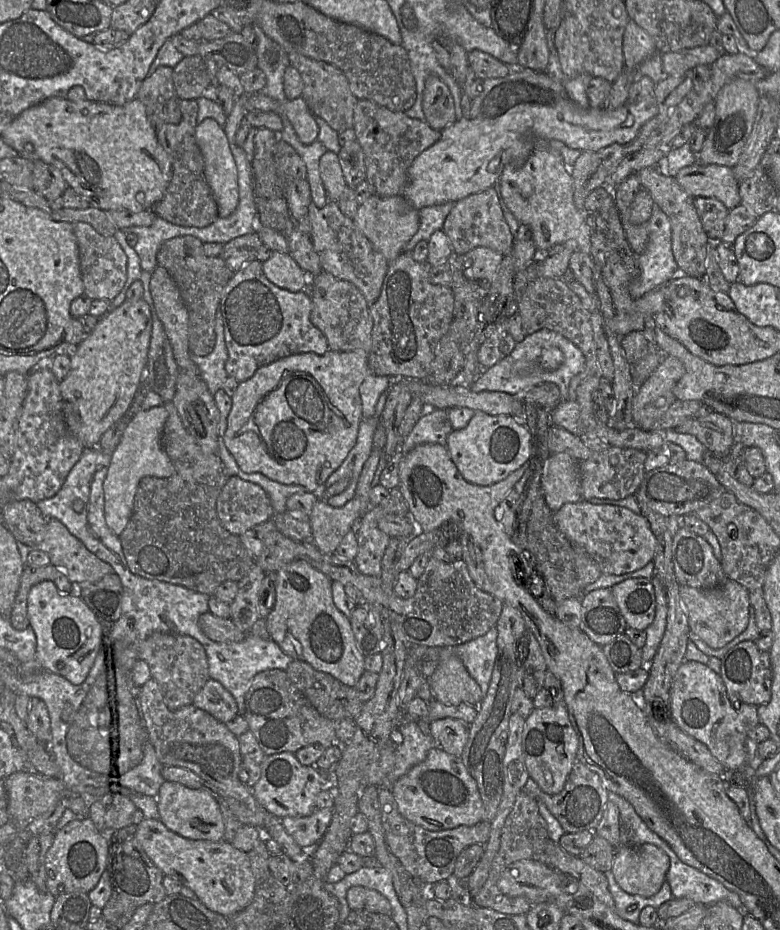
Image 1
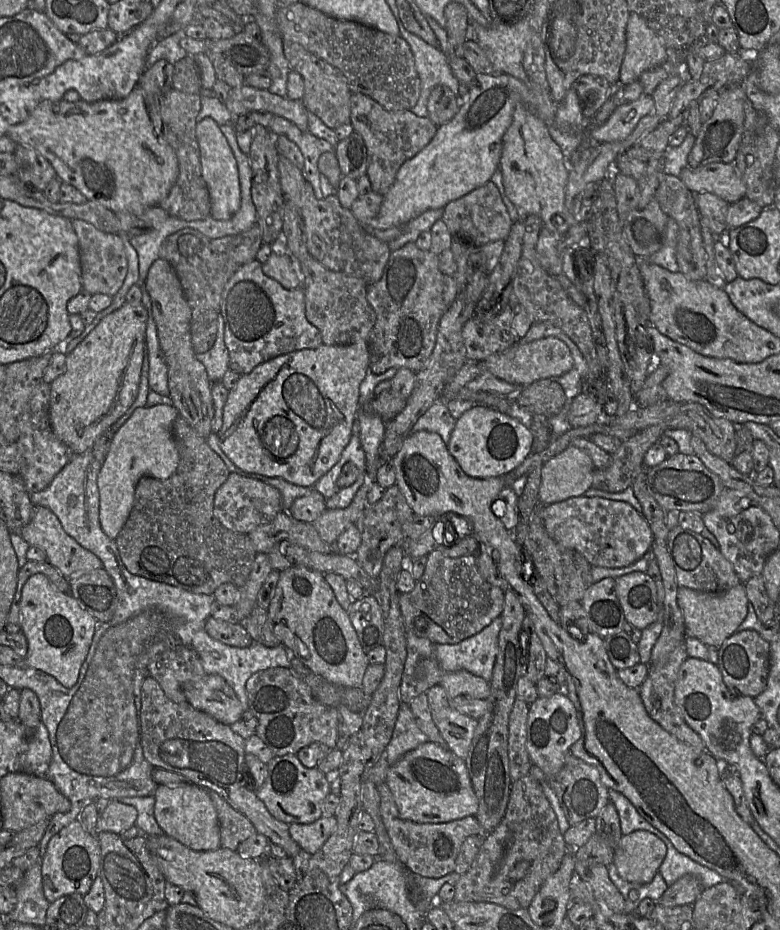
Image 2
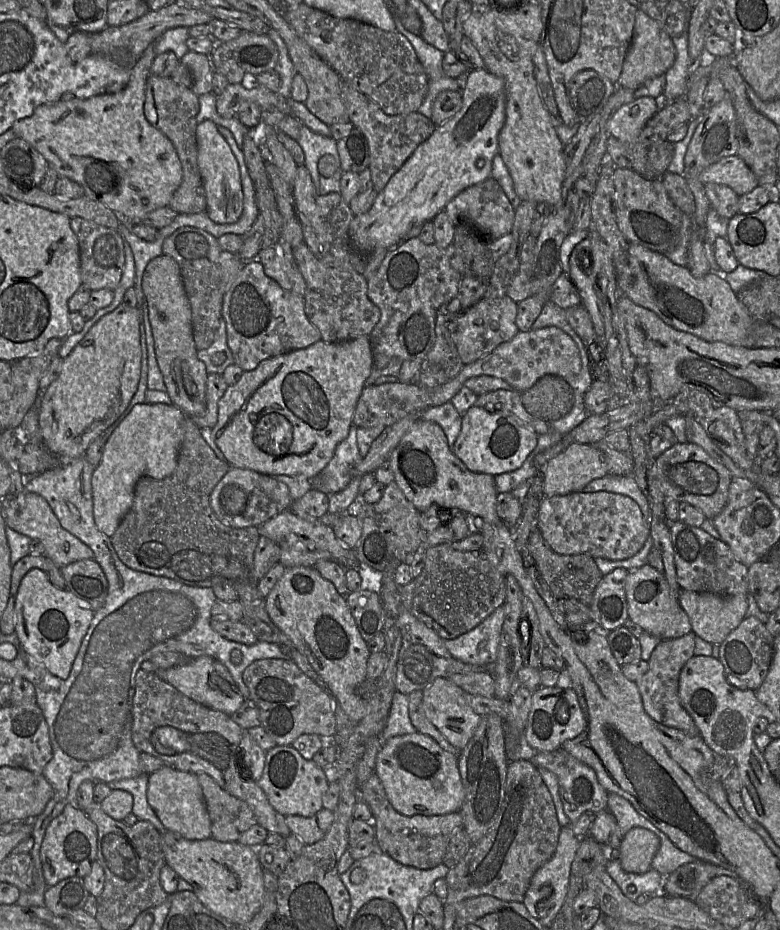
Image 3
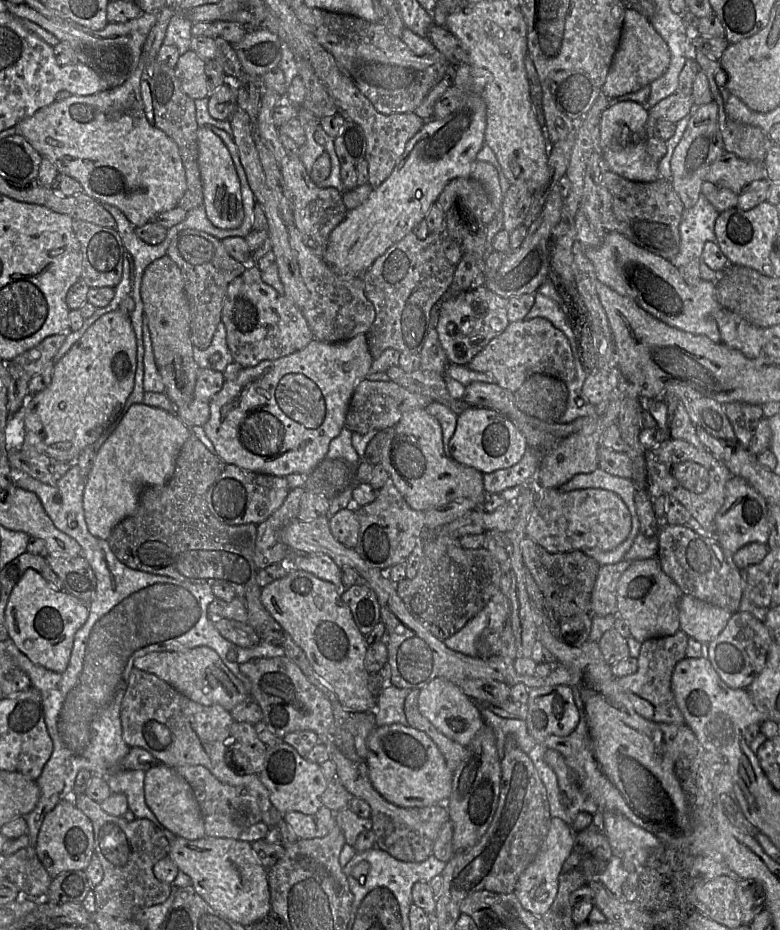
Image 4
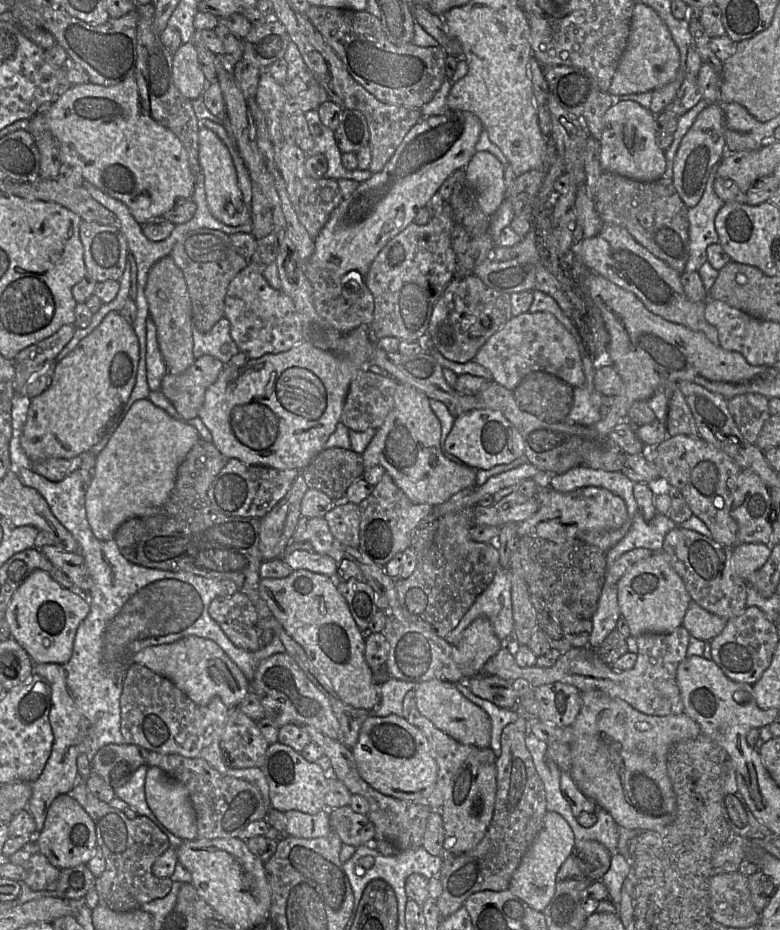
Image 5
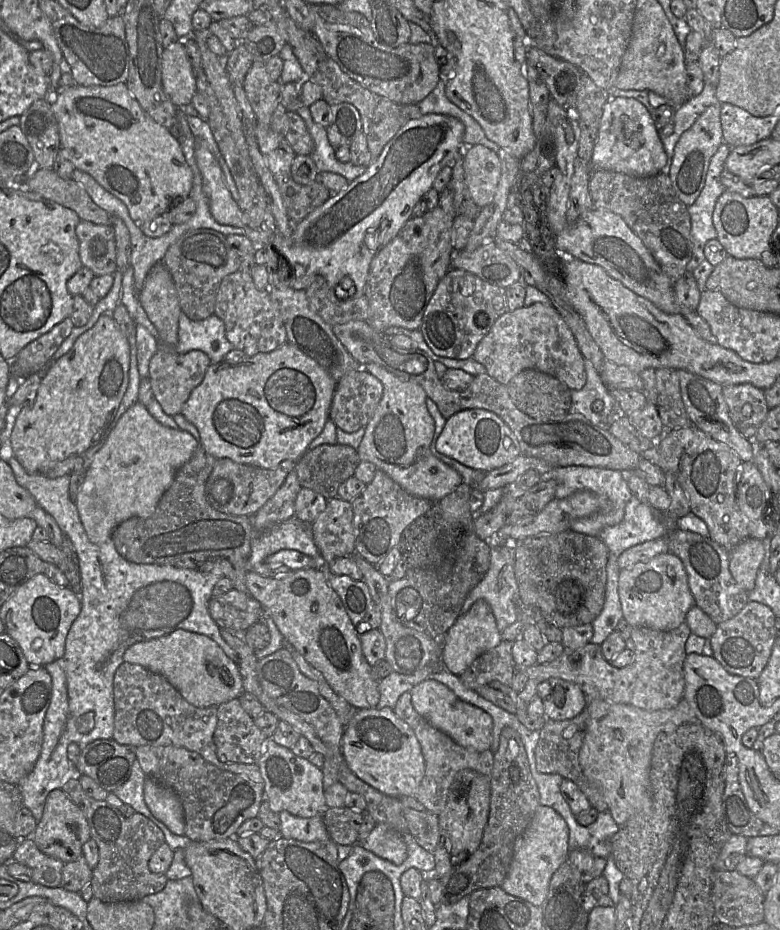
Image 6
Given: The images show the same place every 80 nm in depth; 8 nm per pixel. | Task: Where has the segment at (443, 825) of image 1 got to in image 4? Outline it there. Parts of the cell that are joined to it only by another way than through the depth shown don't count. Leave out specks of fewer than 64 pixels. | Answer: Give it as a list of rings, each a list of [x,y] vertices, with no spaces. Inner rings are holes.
[[[390,724],[386,726],[375,727],[367,737],[367,756],[365,762],[368,766],[369,779],[373,787],[389,802],[402,808],[413,808],[413,807],[428,807],[437,804],[445,804],[448,800],[452,790],[452,779],[453,772],[446,764],[445,758],[438,749],[437,745],[433,740],[423,731],[419,731],[413,727],[402,724]]]

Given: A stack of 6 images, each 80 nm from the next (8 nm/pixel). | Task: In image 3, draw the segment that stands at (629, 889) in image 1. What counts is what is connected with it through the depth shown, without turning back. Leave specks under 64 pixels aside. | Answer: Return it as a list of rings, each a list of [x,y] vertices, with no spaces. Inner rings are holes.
[[[636,827],[620,841],[617,858],[625,872],[643,874],[651,869],[659,839],[650,830]]]

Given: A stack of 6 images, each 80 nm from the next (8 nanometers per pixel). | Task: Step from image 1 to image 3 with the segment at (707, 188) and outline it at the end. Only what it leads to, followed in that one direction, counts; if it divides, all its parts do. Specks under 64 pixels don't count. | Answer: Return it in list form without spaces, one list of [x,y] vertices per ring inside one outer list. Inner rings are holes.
[[[737,154],[708,166],[701,172],[699,179],[705,185],[716,183],[728,186],[739,197],[758,185],[755,174]]]

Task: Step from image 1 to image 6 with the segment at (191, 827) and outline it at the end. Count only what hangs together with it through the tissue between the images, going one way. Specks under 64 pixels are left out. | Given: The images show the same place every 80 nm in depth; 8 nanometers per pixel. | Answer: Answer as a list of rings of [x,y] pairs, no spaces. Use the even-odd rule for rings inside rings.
[[[150,777],[145,778],[144,801],[153,814],[173,834],[185,835],[185,818],[182,803],[170,788]]]

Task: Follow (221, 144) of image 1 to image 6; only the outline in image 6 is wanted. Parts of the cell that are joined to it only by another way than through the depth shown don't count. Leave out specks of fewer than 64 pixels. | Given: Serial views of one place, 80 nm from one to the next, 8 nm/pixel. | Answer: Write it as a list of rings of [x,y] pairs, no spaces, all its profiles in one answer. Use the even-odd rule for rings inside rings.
[[[195,140],[195,158],[203,178],[203,191],[209,199],[210,212],[223,225],[242,228],[260,228],[262,222],[253,222],[234,200],[223,171],[205,142]]]

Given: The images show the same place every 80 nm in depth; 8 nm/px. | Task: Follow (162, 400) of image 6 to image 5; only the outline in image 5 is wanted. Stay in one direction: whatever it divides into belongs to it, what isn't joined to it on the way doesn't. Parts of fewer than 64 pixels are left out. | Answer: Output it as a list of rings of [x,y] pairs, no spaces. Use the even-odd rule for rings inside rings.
[[[202,355],[183,373],[166,373],[160,391],[170,401],[181,419],[196,418],[205,390],[218,377],[224,364],[211,355]]]

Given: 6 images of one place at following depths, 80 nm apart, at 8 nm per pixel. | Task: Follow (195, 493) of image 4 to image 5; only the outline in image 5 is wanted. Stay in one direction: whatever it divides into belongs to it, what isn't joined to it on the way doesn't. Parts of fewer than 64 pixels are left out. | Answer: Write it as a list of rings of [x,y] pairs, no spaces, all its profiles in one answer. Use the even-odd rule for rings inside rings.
[[[196,439],[179,460],[174,472],[173,481],[164,496],[159,510],[152,516],[130,518],[118,527],[114,537],[118,550],[129,562],[146,568],[170,572],[188,572],[206,578],[231,581],[235,585],[237,591],[235,593],[242,594],[255,611],[255,628],[257,630],[269,631],[273,634],[277,638],[280,647],[282,647],[282,652],[286,653],[295,662],[301,672],[327,698],[340,725],[338,741],[351,750],[358,741],[360,729],[365,720],[370,716],[370,711],[353,708],[340,700],[331,685],[315,671],[298,645],[272,617],[265,602],[261,599],[258,592],[258,583],[261,579],[259,567],[263,562],[259,551],[260,520],[256,518],[225,516],[214,511],[207,503],[206,492],[209,483],[223,467],[223,459],[211,442]]]

